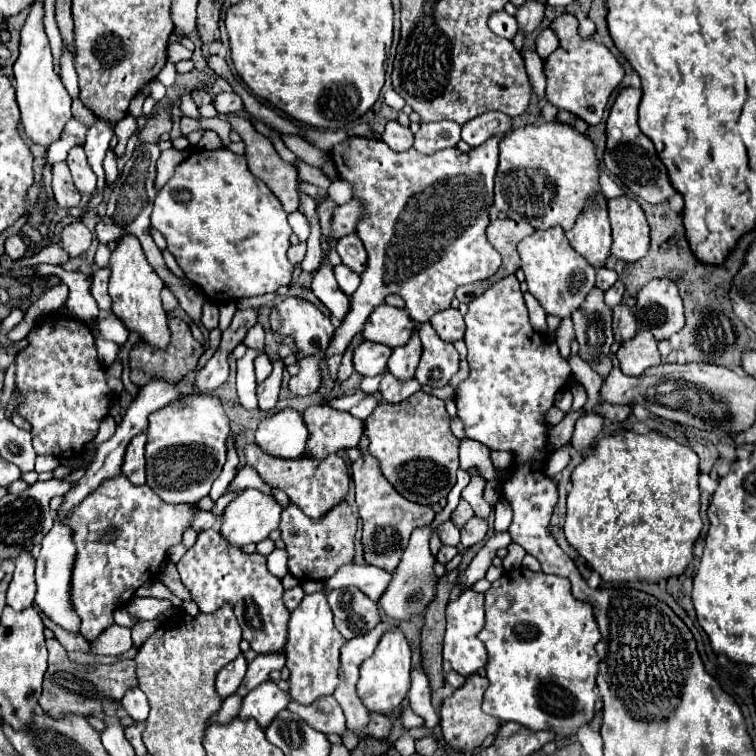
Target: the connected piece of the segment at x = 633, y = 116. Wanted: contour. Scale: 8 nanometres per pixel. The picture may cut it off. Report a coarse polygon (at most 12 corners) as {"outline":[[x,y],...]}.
{"outline":[[623,87],[607,119],[605,165],[637,197],[677,191],[637,125],[639,87]]}

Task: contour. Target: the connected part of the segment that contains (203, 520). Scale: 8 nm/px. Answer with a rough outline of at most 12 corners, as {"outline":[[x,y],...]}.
{"outline":[[197,511],[193,529],[197,533],[211,529],[213,517],[207,511]]}

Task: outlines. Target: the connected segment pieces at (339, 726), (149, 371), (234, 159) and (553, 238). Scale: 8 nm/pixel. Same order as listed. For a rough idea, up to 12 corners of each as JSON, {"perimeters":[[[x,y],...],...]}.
{"perimeters":[[[331,695],[287,709],[321,733],[343,735],[345,715]],[[169,319],[171,343],[157,351],[139,341],[129,353],[131,381],[143,375],[181,381],[203,347],[183,319]],[[195,149],[151,227],[215,305],[291,281],[293,231],[229,149]],[[561,227],[519,243],[529,293],[561,319],[595,287],[595,269]]]}

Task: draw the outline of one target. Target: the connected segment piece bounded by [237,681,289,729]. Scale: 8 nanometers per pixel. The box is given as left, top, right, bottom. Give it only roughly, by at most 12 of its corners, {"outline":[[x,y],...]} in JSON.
{"outline":[[265,681],[243,697],[239,719],[261,729],[283,711],[289,695]]}

